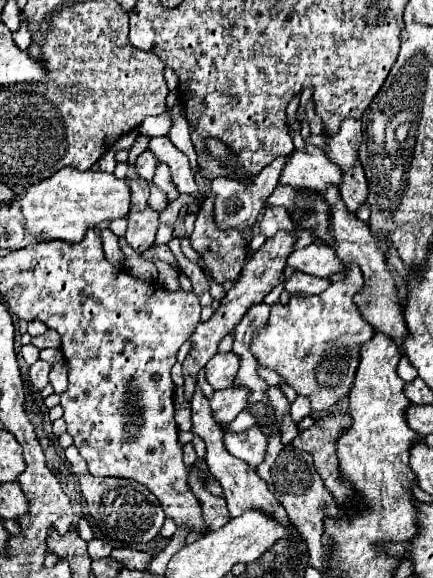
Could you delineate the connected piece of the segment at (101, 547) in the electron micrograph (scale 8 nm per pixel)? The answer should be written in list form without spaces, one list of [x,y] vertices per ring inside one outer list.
[[[92,539],[92,541],[88,541],[88,551],[90,551],[92,559],[102,559],[102,557],[110,555],[112,545],[108,539]]]

